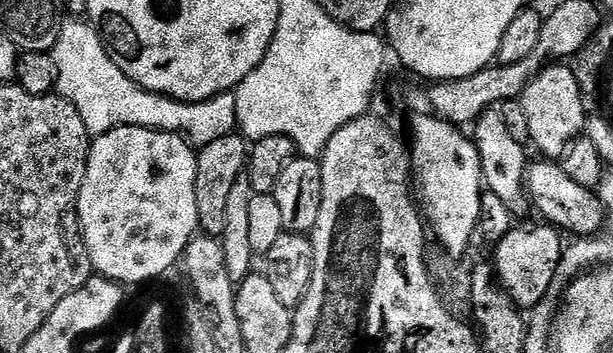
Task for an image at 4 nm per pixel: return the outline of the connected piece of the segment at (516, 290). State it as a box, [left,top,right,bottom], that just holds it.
[494,222,566,310]

